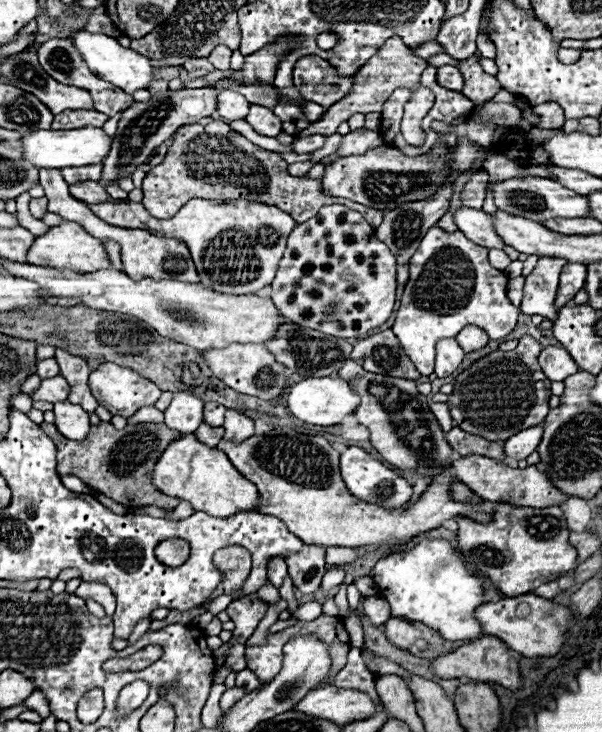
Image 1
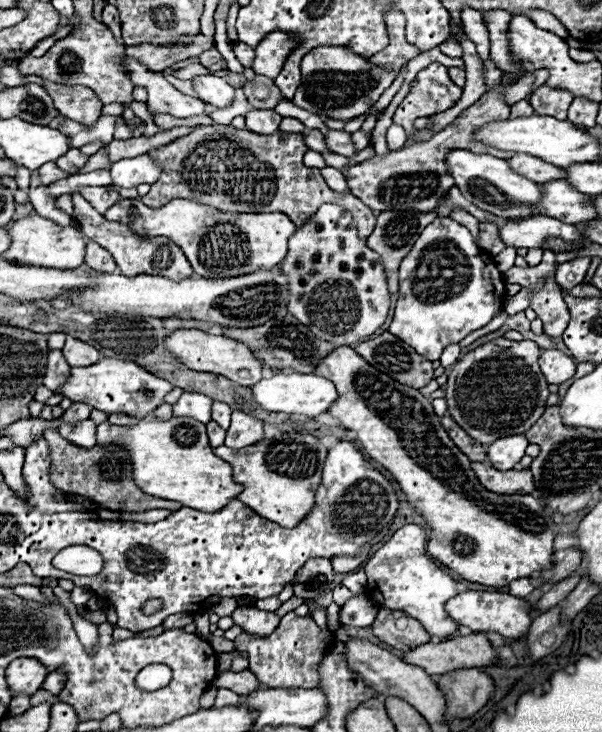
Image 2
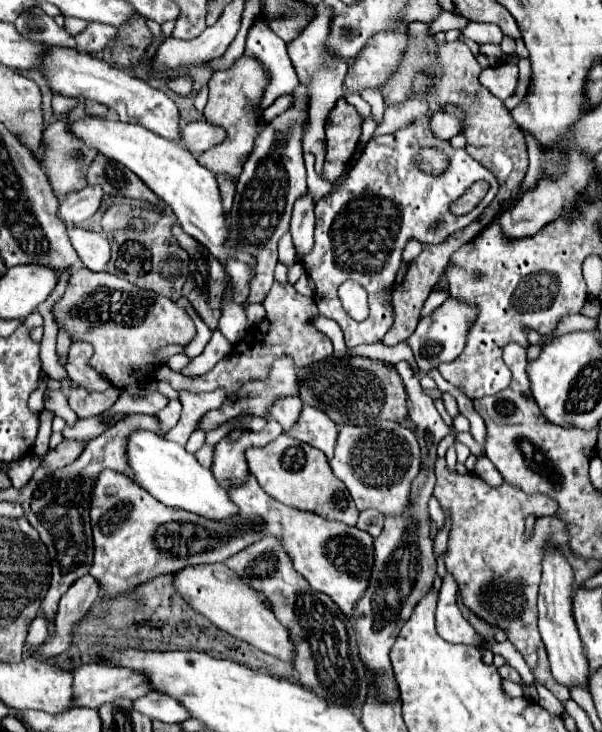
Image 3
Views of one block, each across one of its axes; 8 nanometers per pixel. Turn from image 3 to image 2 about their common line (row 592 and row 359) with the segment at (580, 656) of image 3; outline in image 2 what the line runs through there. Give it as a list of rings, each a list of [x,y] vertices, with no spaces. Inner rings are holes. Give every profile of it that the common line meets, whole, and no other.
[[[542,350],[540,368],[548,384],[560,384],[572,378],[572,374],[576,372],[576,362],[560,350]]]

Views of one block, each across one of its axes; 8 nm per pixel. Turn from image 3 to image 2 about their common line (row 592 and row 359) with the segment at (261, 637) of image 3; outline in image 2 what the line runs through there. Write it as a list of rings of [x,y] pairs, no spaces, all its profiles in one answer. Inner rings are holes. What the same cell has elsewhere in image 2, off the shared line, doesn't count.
[[[176,330],[176,332],[172,332],[166,338],[164,346],[180,362],[184,362],[188,368],[192,368],[196,372],[222,374],[222,376],[230,378],[232,382],[236,382],[240,386],[248,386],[248,388],[262,380],[262,368],[264,368],[264,364],[252,354],[252,350],[248,346],[244,346],[238,340],[232,340],[232,338],[226,338],[226,336],[206,334],[202,330]]]

